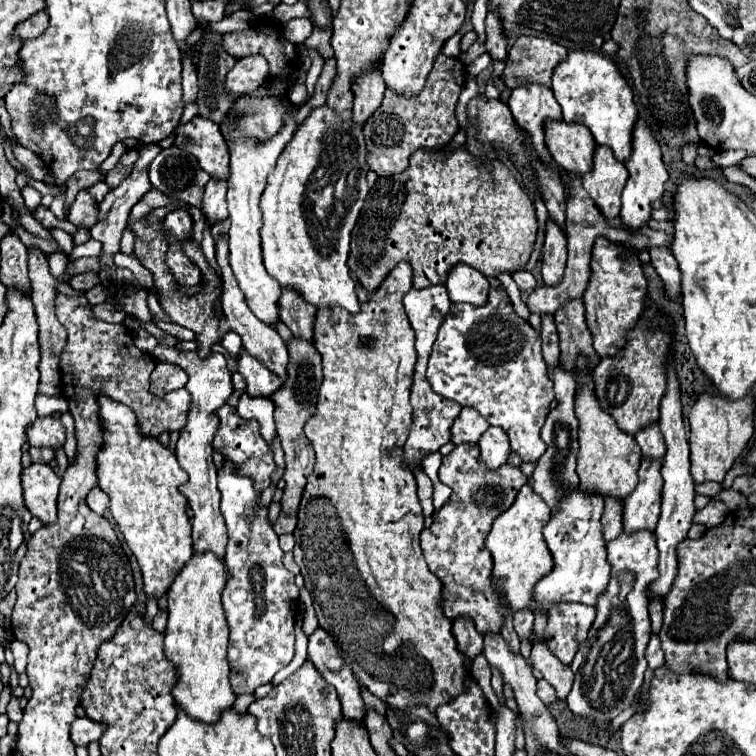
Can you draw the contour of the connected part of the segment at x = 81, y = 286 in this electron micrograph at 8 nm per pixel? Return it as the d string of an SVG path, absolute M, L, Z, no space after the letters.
M88 272L88 274L78 274L70 280L70 286L76 290L90 290L95 285L100 284L100 278L96 272Z

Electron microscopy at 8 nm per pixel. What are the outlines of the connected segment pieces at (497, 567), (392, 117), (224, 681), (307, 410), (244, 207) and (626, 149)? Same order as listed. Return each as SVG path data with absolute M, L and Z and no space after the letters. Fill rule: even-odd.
M526 484L520 488L514 504L502 512L494 524L492 530L486 536L486 548L492 554L494 560L494 568L492 568L492 586L502 594L502 610L504 610L504 624L502 624L502 632L504 638L508 640L508 644L512 644L512 648L520 648L520 640L518 634L514 632L512 626L512 616L518 608L528 608L530 600L528 596L532 594L534 584L544 578L550 570L552 570L552 556L548 546L544 544L544 536L542 536L542 528L544 524L548 524L550 520L550 512L548 506L544 504L544 500L540 500L540 496L536 496L532 492L532 486Z
M440 54L420 96L404 98L386 92L378 112L374 112L372 120L364 124L364 138L368 148L366 162L370 170L376 172L378 176L394 176L408 168L408 158L416 150L444 148L458 132L458 120L454 110L464 82L466 82L466 66L458 58L448 58Z
M194 554L188 566L176 576L168 590L168 624L164 630L164 654L176 668L174 700L180 708L198 722L214 724L226 710L232 708L236 694L228 682L228 624L220 594L228 580L226 566L216 556Z
M292 338L292 342L288 344L288 354L290 354L290 362L288 362L288 378L282 384L282 388L270 398L276 406L274 410L274 420L276 420L276 432L282 440L282 448L286 454L286 470L284 470L284 480L286 480L286 488L284 488L284 496L282 496L282 512L280 518L274 522L274 530L278 534L288 534L294 532L296 528L296 510L298 510L298 500L302 496L306 478L312 474L314 468L314 448L310 444L310 440L304 436L304 424L314 416L316 412L316 402L318 402L318 390L322 384L322 360L320 354L316 352L316 348L312 348L308 342Z
M296 122L288 124L284 132L278 132L268 144L252 144L248 140L232 140L226 136L228 150L230 150L230 178L228 178L228 212L230 212L230 266L238 280L238 286L246 298L250 310L270 328L276 330L280 324L280 286L270 280L262 256L260 256L260 196L266 188L268 174L274 170L276 160L284 146L292 140L296 130Z
M570 50L568 60L556 66L556 72L552 76L552 92L562 106L564 122L584 124L592 132L596 144L612 148L616 160L626 162L630 158L638 110L632 102L632 90L622 78L614 60L594 52ZM596 76L598 84L594 82Z

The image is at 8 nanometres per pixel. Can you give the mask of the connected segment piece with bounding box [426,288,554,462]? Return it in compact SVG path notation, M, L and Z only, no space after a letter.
M492 288L488 304L482 308L472 304L452 304L434 342L426 376L434 392L456 400L462 406L476 408L492 426L504 428L510 436L512 452L516 452L522 462L536 462L546 452L546 444L538 436L538 430L544 426L550 402L554 400L554 384L546 370L548 368L540 352L540 334L514 312L504 288Z

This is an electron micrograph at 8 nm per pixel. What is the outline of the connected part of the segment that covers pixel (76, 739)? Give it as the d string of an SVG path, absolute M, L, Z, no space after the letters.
M88 716L76 718L76 724L72 724L72 742L76 746L88 746L90 742L98 742L106 728L106 724L90 720Z

